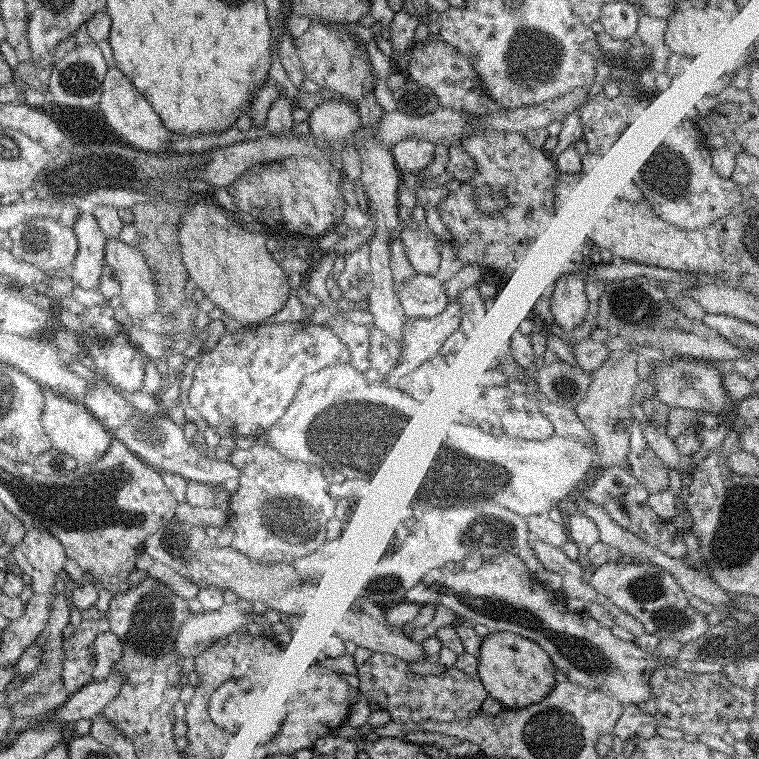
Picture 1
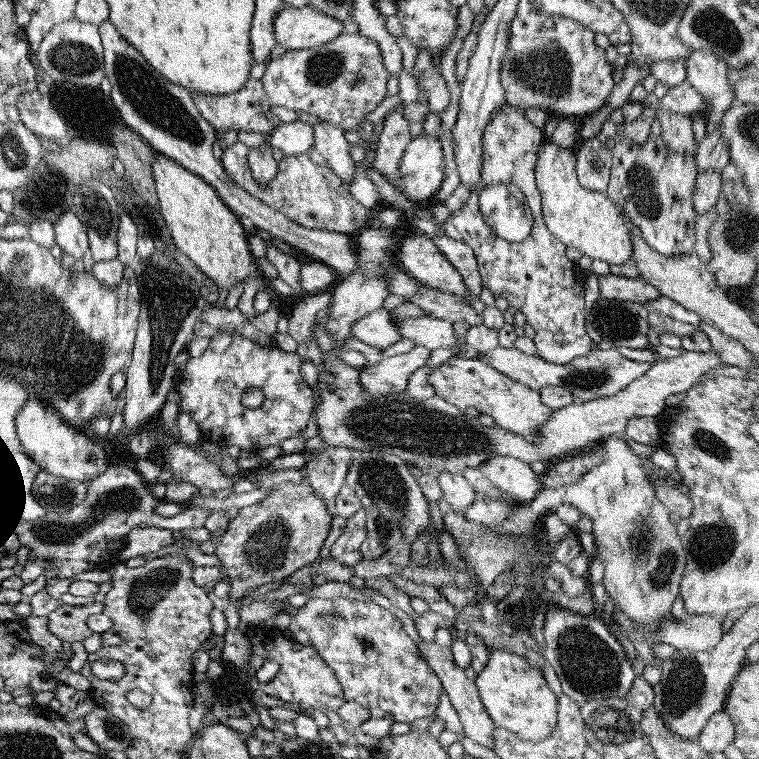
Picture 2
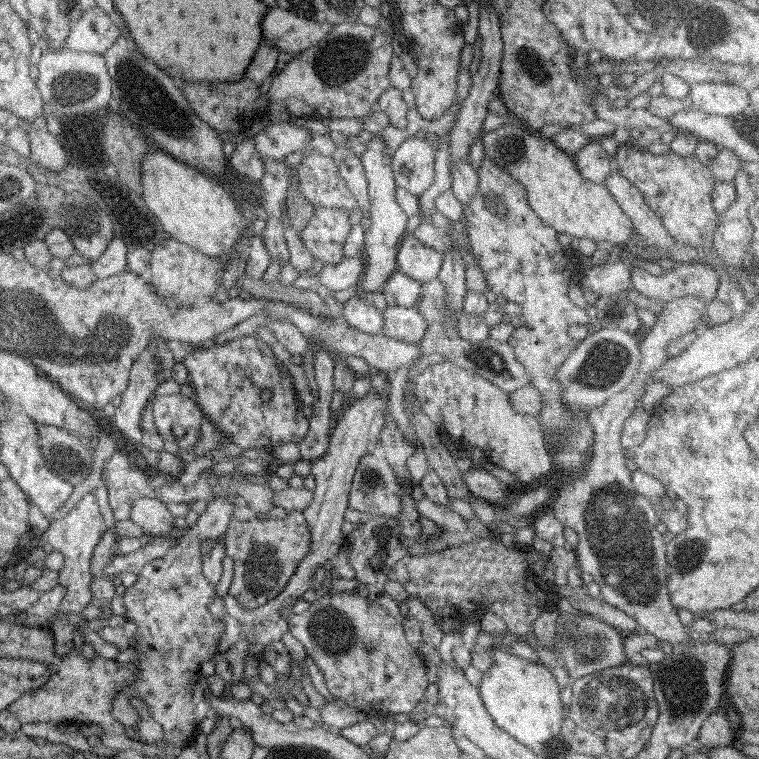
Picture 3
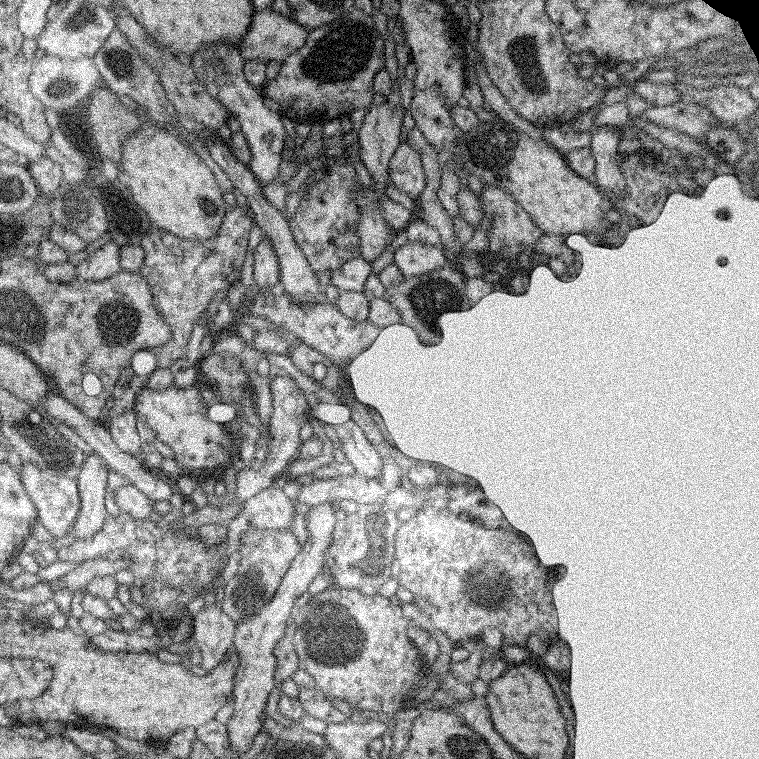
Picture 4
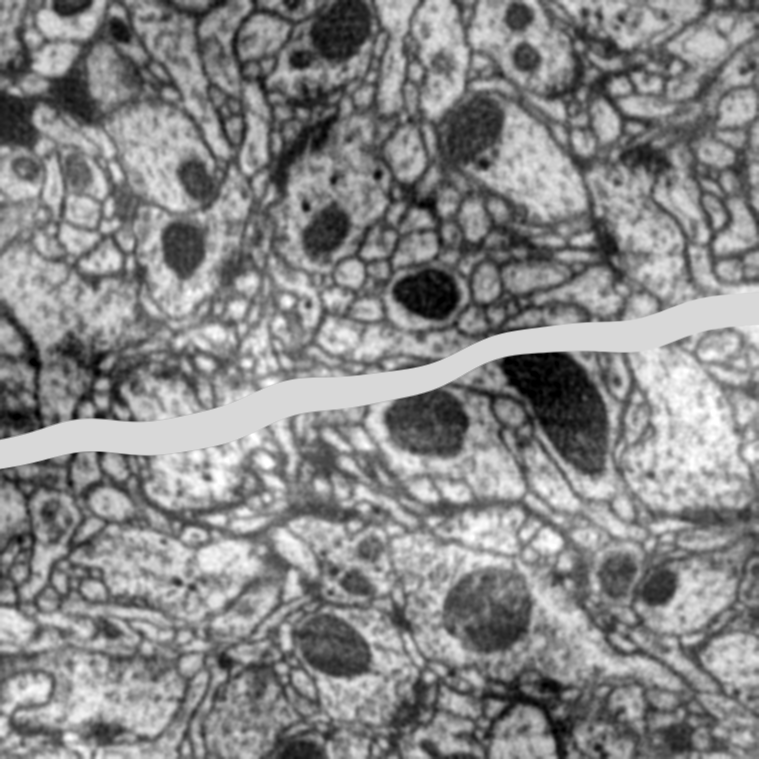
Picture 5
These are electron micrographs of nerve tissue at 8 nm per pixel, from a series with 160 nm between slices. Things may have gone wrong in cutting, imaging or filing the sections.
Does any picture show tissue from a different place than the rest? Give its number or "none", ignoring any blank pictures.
none

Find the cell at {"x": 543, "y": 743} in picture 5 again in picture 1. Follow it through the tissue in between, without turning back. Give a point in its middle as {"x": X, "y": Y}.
{"x": 515, "y": 671}

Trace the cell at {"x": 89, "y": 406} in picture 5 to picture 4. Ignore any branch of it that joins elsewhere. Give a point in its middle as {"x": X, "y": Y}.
{"x": 93, "y": 479}

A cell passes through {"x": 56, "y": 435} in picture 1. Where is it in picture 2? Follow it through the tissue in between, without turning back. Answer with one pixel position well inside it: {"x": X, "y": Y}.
{"x": 63, "y": 452}

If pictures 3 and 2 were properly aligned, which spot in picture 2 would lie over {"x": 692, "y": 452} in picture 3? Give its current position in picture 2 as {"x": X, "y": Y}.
{"x": 704, "y": 441}

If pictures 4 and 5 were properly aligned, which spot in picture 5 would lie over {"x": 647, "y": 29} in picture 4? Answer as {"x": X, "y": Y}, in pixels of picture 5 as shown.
{"x": 651, "y": 20}

